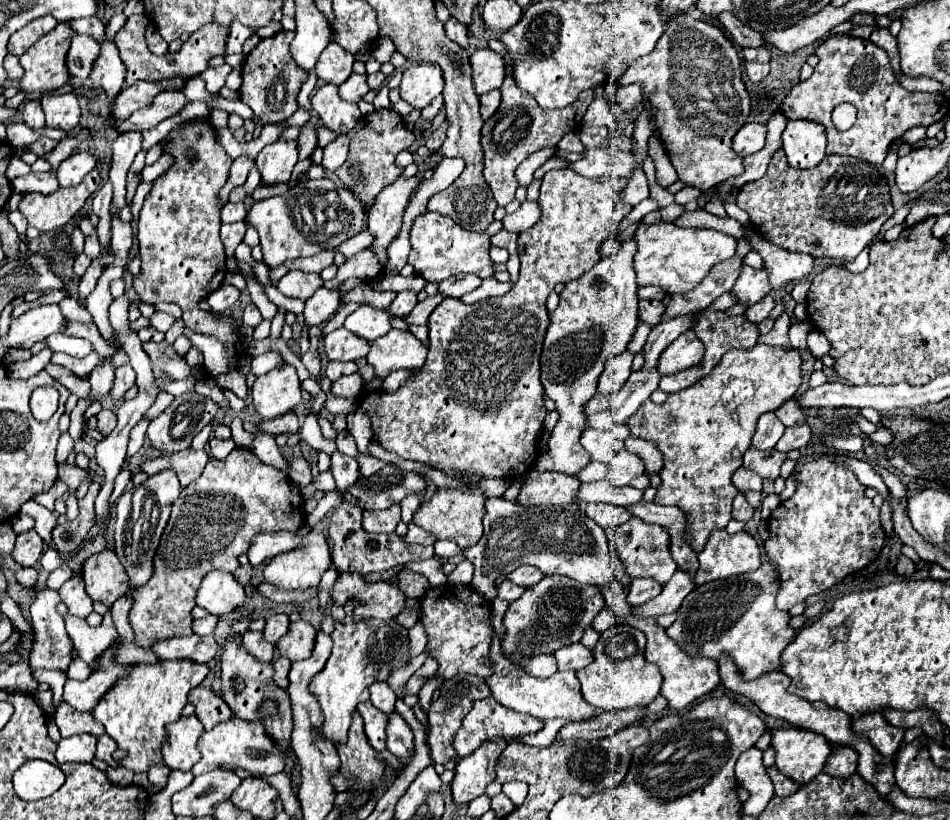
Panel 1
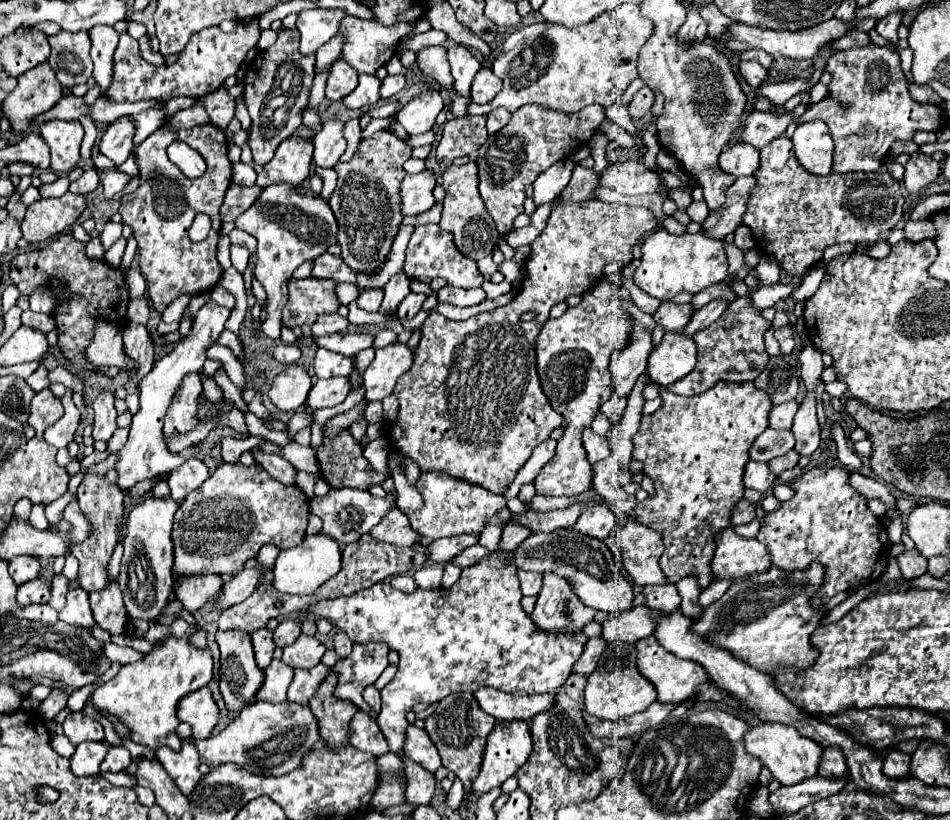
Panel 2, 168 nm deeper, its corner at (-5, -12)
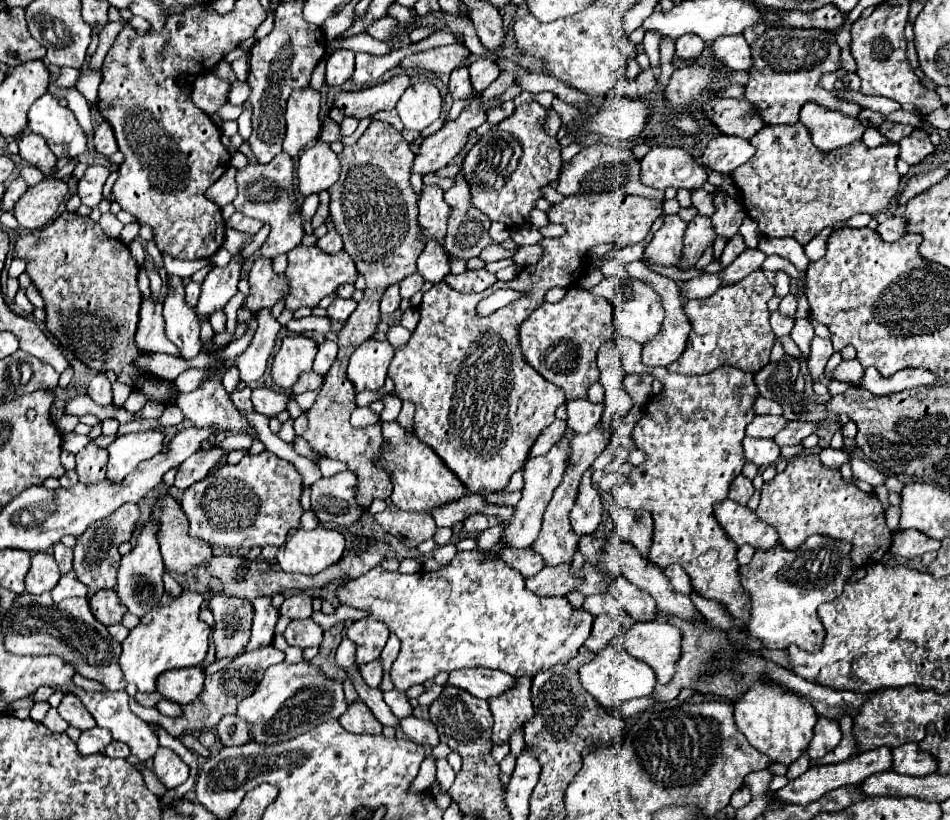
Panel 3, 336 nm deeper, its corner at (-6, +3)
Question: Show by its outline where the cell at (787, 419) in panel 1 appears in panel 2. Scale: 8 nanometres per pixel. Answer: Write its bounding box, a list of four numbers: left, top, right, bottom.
[769,400,797,430]

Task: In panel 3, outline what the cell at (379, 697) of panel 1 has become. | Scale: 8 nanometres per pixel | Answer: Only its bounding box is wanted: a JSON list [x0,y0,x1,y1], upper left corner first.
[360,659,382,689]

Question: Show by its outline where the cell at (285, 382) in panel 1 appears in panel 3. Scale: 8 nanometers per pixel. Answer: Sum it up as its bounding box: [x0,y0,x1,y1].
[272,335,316,391]

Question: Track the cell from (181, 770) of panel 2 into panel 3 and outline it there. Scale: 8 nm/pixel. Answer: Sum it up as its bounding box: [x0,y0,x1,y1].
[154,747,190,789]

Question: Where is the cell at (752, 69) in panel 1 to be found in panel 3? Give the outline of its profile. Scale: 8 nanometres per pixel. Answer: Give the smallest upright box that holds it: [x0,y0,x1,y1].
[712,35,752,71]

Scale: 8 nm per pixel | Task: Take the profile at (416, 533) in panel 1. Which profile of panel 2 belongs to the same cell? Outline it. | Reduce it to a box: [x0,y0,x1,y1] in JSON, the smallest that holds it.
[429,534,479,564]

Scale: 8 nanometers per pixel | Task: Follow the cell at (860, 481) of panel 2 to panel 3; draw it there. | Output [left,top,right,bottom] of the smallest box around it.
[820,447,850,469]

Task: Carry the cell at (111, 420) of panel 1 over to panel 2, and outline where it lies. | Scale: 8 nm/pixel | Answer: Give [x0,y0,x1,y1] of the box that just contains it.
[93,392,117,440]

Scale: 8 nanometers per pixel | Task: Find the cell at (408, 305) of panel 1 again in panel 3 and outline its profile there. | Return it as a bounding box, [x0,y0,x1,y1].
[400,273,424,299]

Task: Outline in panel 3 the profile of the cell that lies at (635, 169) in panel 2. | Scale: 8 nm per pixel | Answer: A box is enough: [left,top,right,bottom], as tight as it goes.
[640,147,706,189]

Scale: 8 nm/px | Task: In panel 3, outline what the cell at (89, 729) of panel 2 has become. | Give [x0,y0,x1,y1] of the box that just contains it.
[58,695,96,731]

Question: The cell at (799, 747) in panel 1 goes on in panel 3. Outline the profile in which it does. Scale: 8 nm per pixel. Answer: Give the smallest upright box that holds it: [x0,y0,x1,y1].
[734,683,818,767]

